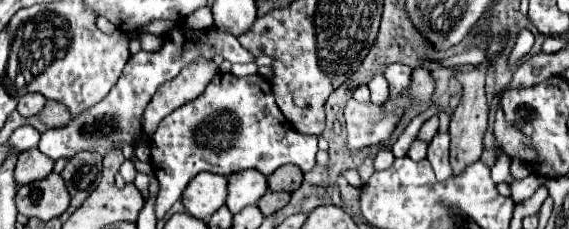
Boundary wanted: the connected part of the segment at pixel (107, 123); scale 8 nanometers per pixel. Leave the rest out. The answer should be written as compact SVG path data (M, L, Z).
M185 25L173 27L165 35L163 47L159 51L155 53L139 51L127 61L123 75L119 77L119 81L115 83L115 87L109 91L109 95L103 101L85 109L85 113L71 117L71 121L65 127L55 127L45 131L41 135L39 149L47 157L57 161L61 157L73 157L79 151L99 151L101 155L105 155L109 153L109 149L123 149L125 143L133 145L141 133L141 115L147 103L151 101L153 93L157 91L157 87L173 79L175 75L179 75L179 71L185 65L191 65L193 61L197 61L197 57L205 57L211 61L215 55L223 55L231 63L255 61L255 57L247 49L243 49L237 37L231 33L219 31L215 27L211 29L191 29Z

